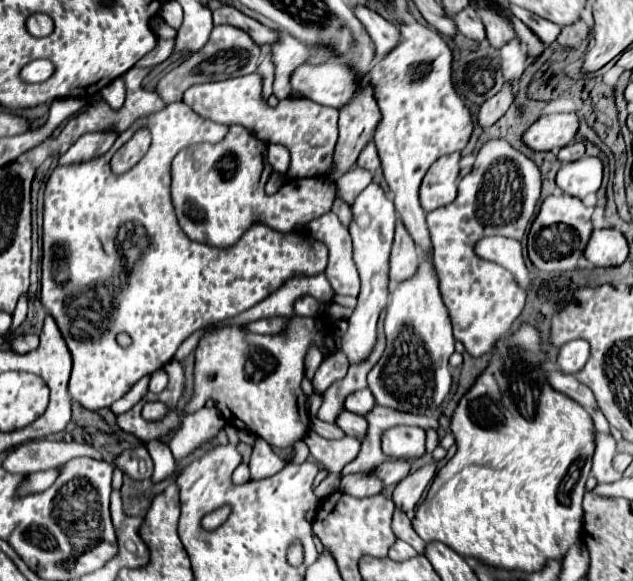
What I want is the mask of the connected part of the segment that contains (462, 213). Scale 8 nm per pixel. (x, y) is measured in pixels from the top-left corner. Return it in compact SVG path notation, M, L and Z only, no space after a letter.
M494 138L482 144L482 148L478 150L476 162L470 174L466 174L458 186L458 198L448 206L432 210L426 218L432 246L434 246L434 266L440 280L440 294L452 318L454 338L460 340L466 352L474 358L492 352L492 346L496 346L496 342L510 332L512 324L522 314L524 302L526 302L526 294L516 286L512 274L502 266L498 266L496 262L488 262L480 258L474 252L474 248L484 236L508 236L508 238L522 240L528 224L534 218L534 210L540 200L540 190L542 190L542 180L540 180L538 166L520 150L512 148L506 140Z

